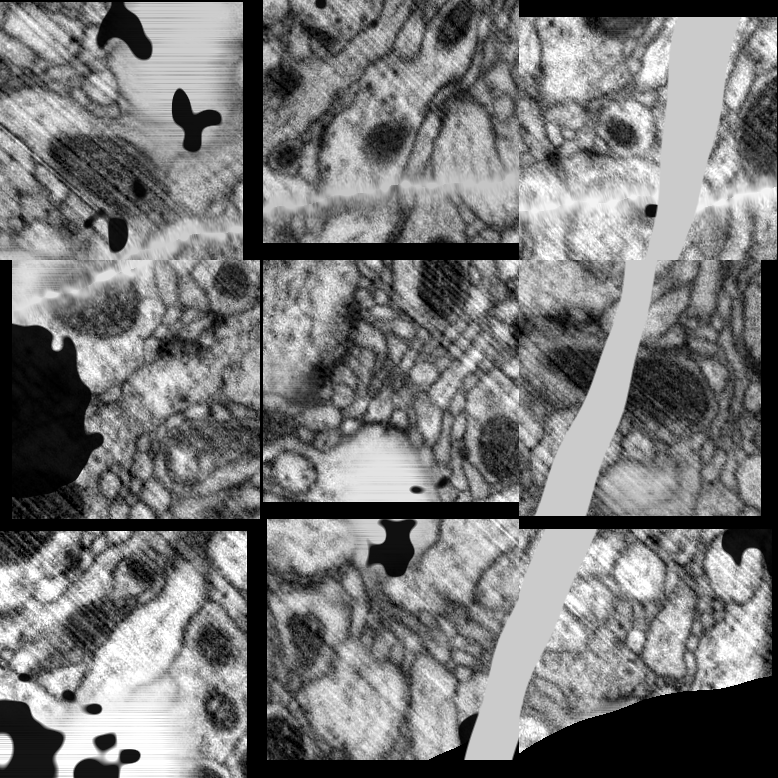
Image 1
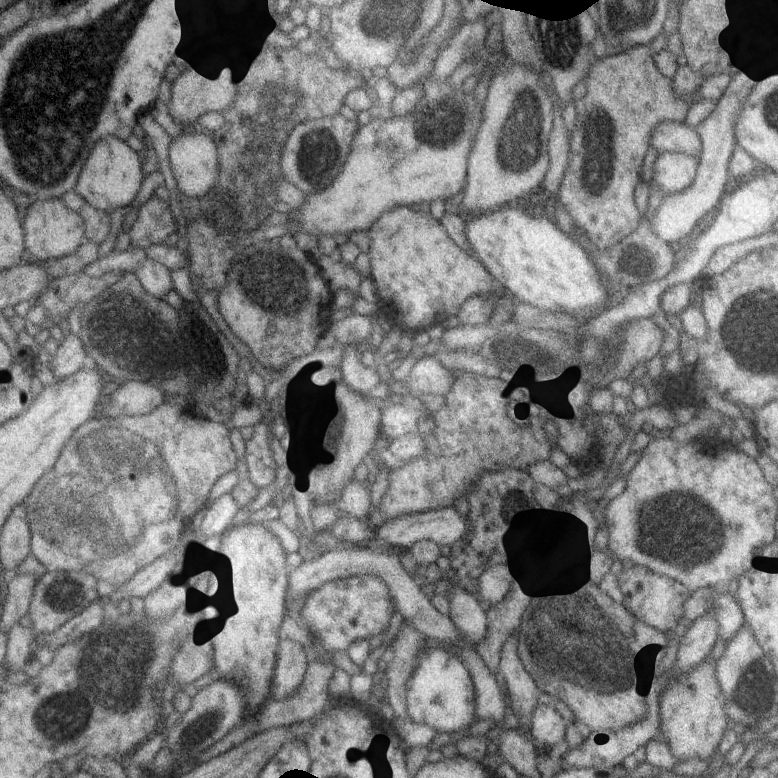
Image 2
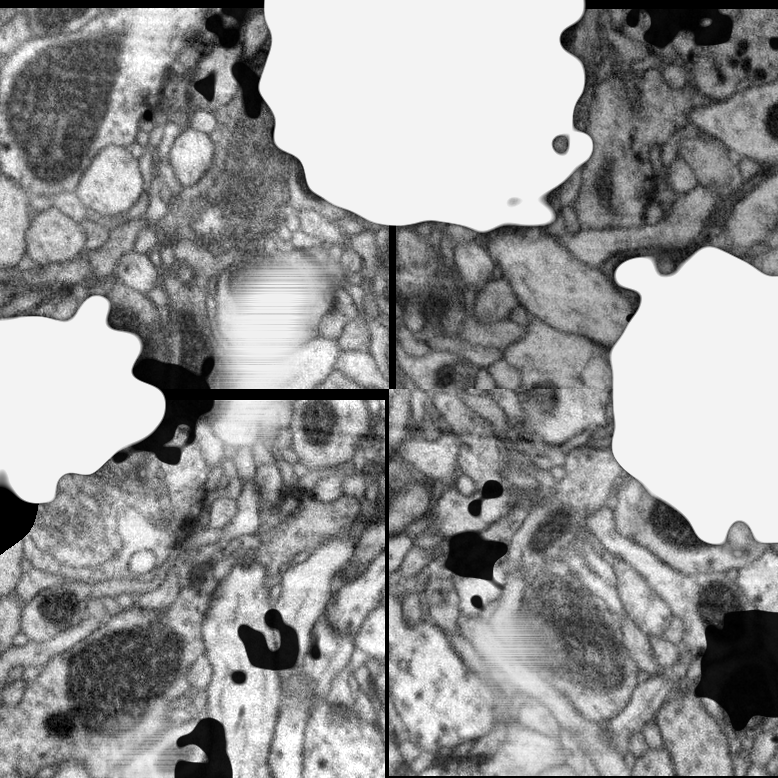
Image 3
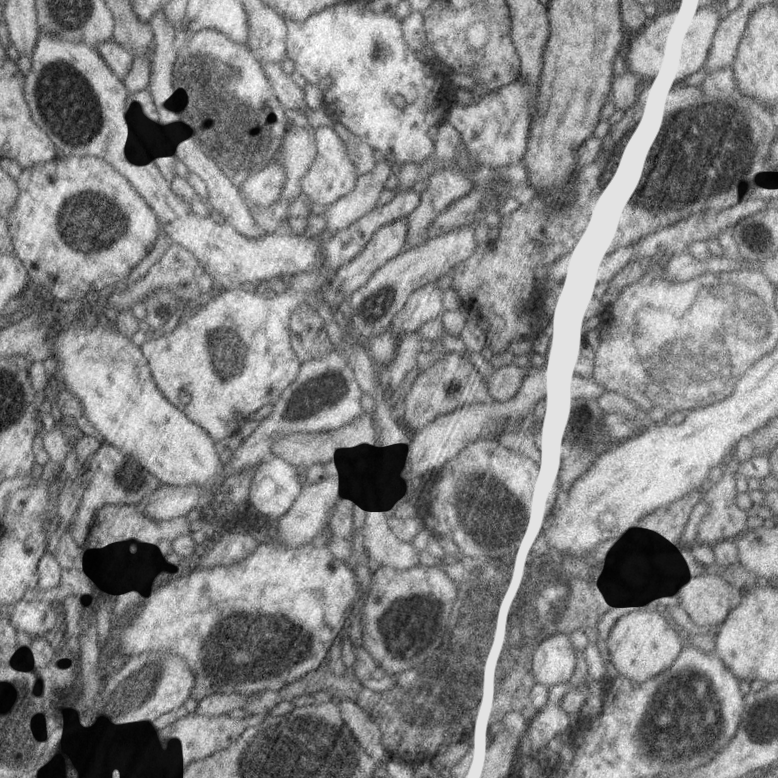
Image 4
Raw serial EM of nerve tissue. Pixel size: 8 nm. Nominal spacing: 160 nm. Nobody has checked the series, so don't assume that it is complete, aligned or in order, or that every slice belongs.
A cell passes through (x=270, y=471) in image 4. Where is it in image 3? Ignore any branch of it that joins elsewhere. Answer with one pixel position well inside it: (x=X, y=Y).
(x=474, y=266)

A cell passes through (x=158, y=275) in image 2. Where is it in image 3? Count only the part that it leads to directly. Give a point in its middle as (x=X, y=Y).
(x=137, y=270)

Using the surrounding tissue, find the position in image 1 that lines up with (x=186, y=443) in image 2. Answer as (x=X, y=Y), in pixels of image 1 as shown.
(x=553, y=287)

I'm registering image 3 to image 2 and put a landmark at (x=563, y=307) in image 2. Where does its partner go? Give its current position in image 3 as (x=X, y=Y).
(x=569, y=315)

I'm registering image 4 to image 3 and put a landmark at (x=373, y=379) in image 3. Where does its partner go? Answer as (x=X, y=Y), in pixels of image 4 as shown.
(x=397, y=407)

